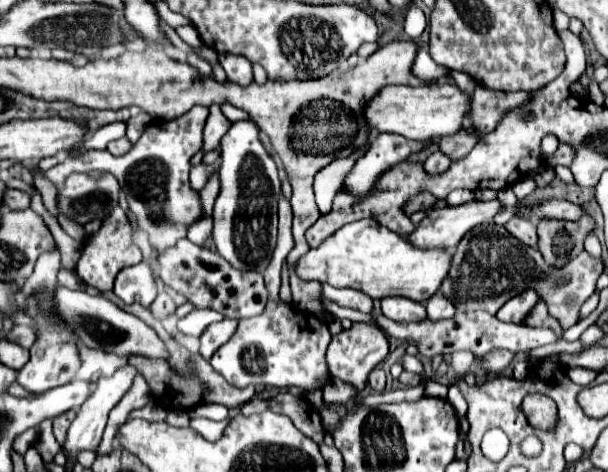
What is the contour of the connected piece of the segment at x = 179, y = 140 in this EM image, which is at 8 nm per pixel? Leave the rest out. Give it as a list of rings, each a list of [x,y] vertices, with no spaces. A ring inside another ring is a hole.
[[[192,107],[186,115],[170,121],[156,121],[148,125],[148,129],[142,133],[138,143],[120,157],[110,155],[108,151],[88,151],[80,157],[62,157],[62,161],[46,171],[46,177],[54,185],[62,185],[62,179],[74,171],[104,171],[112,173],[122,191],[128,197],[130,211],[138,217],[138,227],[144,229],[150,237],[150,245],[162,253],[164,249],[172,247],[178,239],[186,237],[186,229],[190,223],[202,217],[200,197],[196,191],[190,189],[188,183],[188,171],[190,171],[190,159],[194,153],[202,147],[202,129],[208,117],[206,107]]]

